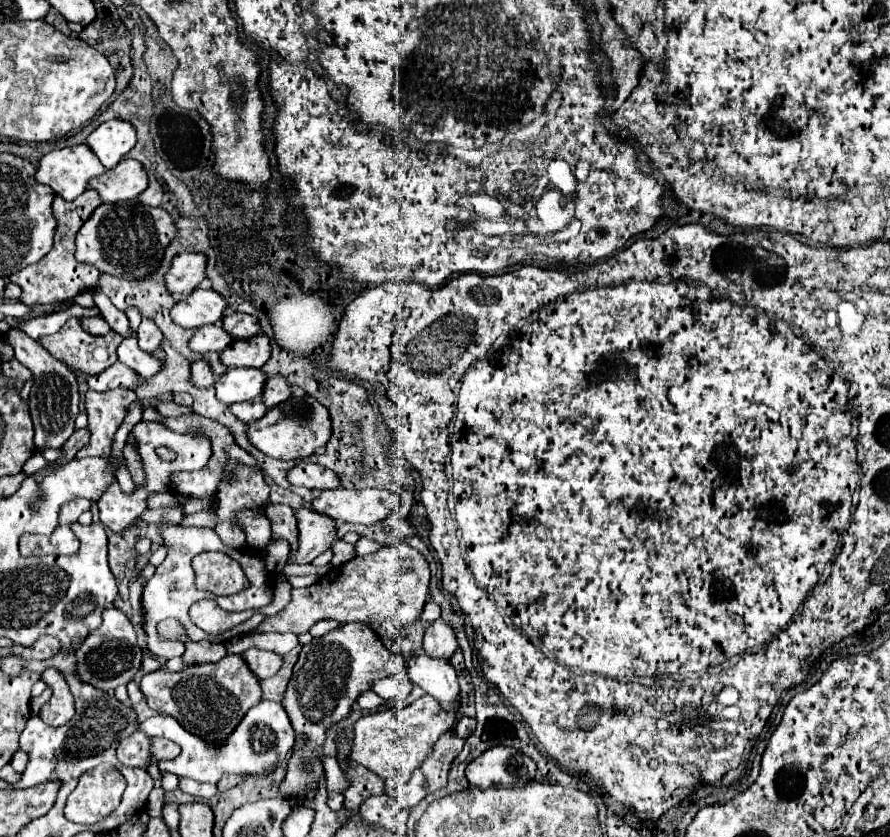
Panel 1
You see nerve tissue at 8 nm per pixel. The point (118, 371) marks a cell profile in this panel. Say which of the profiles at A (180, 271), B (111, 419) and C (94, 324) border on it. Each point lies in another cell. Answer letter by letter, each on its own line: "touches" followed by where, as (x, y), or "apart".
A: apart
B: touches (111, 389)
C: apart

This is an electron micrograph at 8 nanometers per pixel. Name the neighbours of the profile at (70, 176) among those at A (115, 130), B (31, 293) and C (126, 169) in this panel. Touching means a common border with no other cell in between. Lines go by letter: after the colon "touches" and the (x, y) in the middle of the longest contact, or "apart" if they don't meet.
A: touches (96, 156)
B: touches (73, 199)
C: touches (96, 175)

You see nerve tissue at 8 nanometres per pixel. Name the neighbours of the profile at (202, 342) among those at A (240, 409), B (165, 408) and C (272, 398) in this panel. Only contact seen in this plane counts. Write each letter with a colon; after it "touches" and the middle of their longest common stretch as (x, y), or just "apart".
A: apart
B: apart
C: apart

